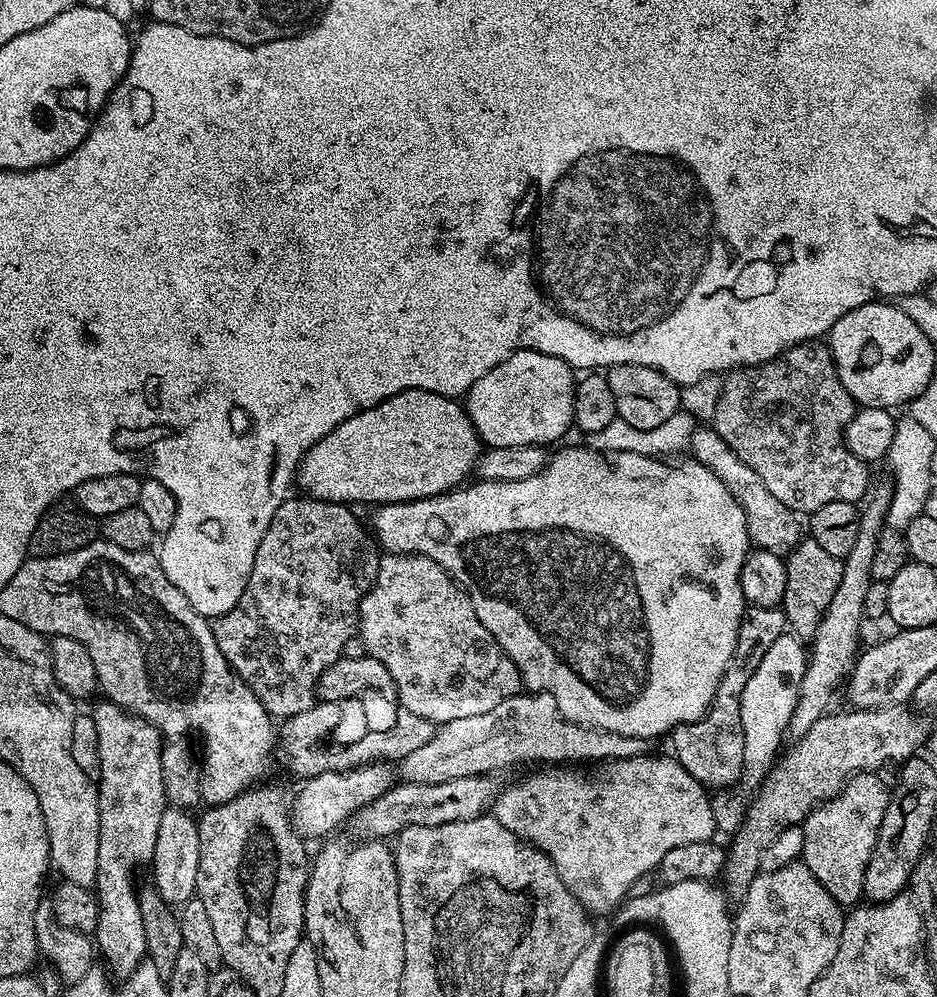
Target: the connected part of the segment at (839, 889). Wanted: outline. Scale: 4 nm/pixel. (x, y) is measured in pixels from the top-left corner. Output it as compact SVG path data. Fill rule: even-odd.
M858 772L836 796L831 796L825 804L817 804L804 819L804 855L802 863L822 882L822 886L837 900L841 906L856 906L861 903L864 895L864 879L866 866L870 862L870 854L874 850L874 842L878 838L878 830L882 826L882 818L886 814L889 785L880 781L881 777L874 772Z

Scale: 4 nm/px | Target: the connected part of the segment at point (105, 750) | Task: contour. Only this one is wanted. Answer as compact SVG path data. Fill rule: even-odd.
M103 702L90 712L98 728L98 795L100 833L98 834L98 874L94 891L100 903L94 944L104 955L103 967L117 981L124 981L145 959L147 944L139 910L136 867L147 865L158 842L158 822L166 807L162 774L161 729L148 720L124 711L117 704Z

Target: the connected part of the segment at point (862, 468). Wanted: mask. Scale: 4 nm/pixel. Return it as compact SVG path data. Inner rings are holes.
M823 343L796 344L793 348L787 348L780 356L775 356L774 359L766 361L765 364L758 364L750 368L737 368L727 373L723 377L723 381L722 394L718 398L718 406L710 421L711 427L716 429L717 434L726 442L726 446L730 446L730 450L734 450L734 454L738 454L738 458L742 458L742 462L746 462L746 466L750 466L750 470L754 470L754 474L758 474L758 478L762 478L766 490L770 490L770 494L774 494L774 498L778 498L778 502L782 502L797 514L811 514L814 510L826 506L826 502L856 504L865 499L870 488L870 483L868 484L869 465L858 459L844 443L844 428L851 422L854 413L858 411L858 405L856 401L850 398L850 394L846 394L842 382L836 376L836 367L832 361L832 355Z

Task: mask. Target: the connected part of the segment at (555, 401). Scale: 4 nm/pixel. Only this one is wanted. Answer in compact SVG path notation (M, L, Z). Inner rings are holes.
M529 348L511 352L494 370L482 374L466 393L468 417L480 436L481 445L549 446L560 440L573 427L574 390L577 377L562 358L542 354Z

